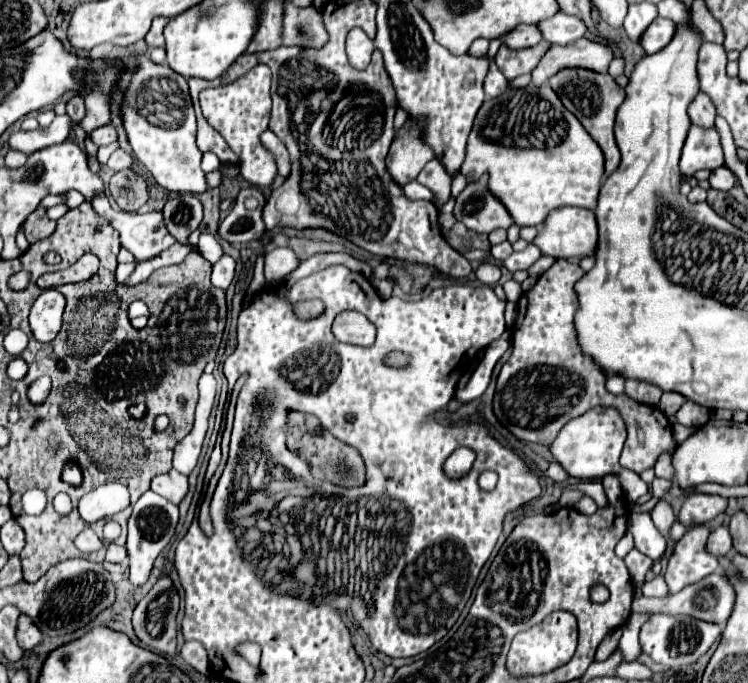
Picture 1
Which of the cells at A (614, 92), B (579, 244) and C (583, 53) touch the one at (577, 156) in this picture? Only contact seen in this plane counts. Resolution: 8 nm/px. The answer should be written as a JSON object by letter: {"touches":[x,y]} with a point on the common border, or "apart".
{"A":{"touches":[582,126]},"B":{"touches":[564,206]},"C":{"touches":[538,85]}}

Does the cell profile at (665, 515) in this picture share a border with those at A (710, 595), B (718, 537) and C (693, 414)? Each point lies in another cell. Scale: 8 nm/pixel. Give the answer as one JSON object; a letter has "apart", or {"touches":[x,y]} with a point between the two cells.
{"A":"apart","B":"apart","C":"apart"}

